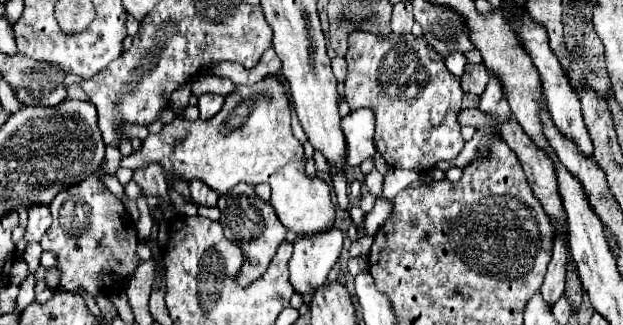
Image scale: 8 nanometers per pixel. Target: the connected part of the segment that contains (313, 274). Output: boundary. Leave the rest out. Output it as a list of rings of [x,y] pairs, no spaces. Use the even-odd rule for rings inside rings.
[[[339,228],[329,230],[321,238],[297,238],[295,250],[289,260],[291,284],[303,298],[303,304],[311,304],[317,288],[323,286],[327,274],[343,248],[343,232]]]

